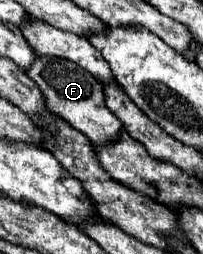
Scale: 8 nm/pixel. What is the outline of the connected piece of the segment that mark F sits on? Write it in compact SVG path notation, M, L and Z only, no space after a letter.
M37 56L33 66L27 70L27 76L37 82L41 88L47 108L55 112L59 118L69 122L73 128L81 130L93 146L107 146L111 142L117 142L123 130L121 120L107 108L105 104L105 94L103 94L103 84L97 82L87 70L81 70L77 64L61 58L45 58Z

